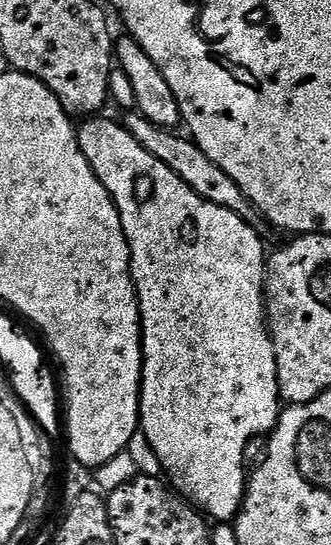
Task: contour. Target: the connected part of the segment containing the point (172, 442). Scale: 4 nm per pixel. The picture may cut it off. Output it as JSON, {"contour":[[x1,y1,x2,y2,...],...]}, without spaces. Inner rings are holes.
{"contour":[[89,118,84,121,85,124,76,129,77,144,83,150,83,154,87,158,87,162,91,166,91,170,99,178,99,182,107,190,107,194,113,199,113,205,117,207,117,213,121,219,121,225,125,231,125,237,129,243,129,265,133,271,133,285,137,287,137,302,141,305,141,351,143,353,143,363,141,366,141,414,139,417,140,431,144,432,147,442,151,442,151,450,155,450,155,454,159,454,159,462,161,463,161,471,167,477,168,483,184,499,188,500,194,508,200,510,210,521,213,522,233,522,237,519,238,512,241,511,241,504,245,500,245,489,247,487,247,468,245,472,245,455,249,452,249,443,256,436,261,438,268,437,277,425,277,418,283,411,282,401,279,399,277,391,277,359,275,358,275,350,273,349,273,339,269,336,269,326,265,315,265,269,267,267,267,251,265,252,265,244,261,241,261,236,252,227,250,221,244,220,238,212,232,212,229,208,223,206,215,206,215,202,207,202,199,194,195,194,195,190,191,190,191,186,187,182,183,182,183,178,179,178,179,174,175,174,175,170,171,170,163,162,159,162,159,158,155,158,155,154,151,154,129,131,125,129,124,123,113,120,97,120,101,118]]}

